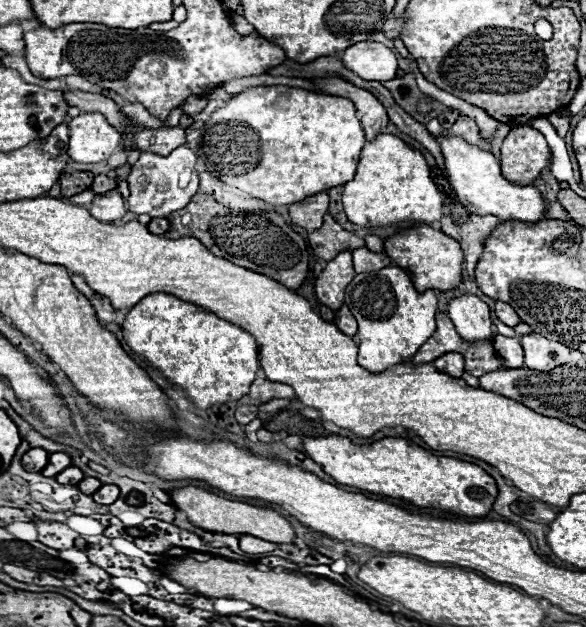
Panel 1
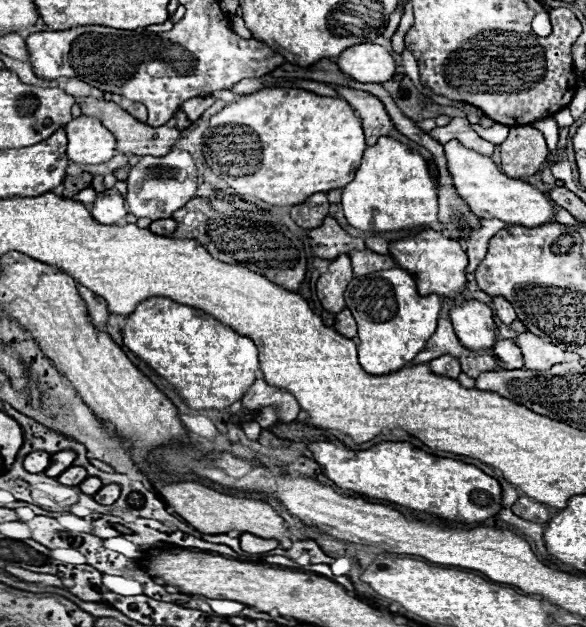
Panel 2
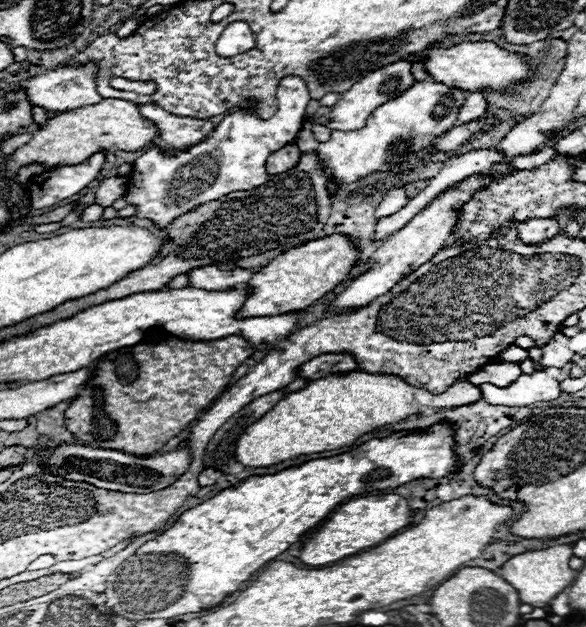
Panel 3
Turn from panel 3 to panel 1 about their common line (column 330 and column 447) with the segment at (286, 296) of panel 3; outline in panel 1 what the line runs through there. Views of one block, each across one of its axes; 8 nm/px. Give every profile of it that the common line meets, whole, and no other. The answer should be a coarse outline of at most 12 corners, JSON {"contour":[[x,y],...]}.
{"contour":[[428,224],[384,238],[418,292],[454,290],[460,242]]}

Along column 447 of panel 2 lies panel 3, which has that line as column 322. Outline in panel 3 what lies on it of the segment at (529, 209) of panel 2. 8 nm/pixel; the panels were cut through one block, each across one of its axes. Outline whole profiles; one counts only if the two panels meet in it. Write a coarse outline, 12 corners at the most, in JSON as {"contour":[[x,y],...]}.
{"contour":[[414,82],[360,130],[316,142],[304,122],[296,146],[318,152],[334,180],[388,170],[390,142],[412,148],[456,124],[464,90]]}

